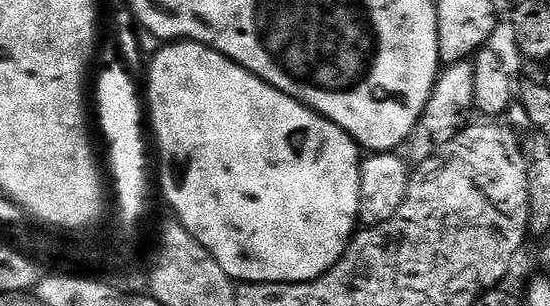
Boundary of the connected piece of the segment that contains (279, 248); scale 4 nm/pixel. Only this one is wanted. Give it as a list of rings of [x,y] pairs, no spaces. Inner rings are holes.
[[[179,40],[163,45],[159,52],[149,59],[148,66],[149,64],[148,122],[154,125],[154,138],[158,141],[159,152],[162,153],[162,194],[174,209],[173,217],[215,258],[228,277],[239,283],[315,282],[335,269],[347,253],[346,245],[354,234],[354,225],[357,227],[360,222],[358,209],[363,155],[358,143],[321,114],[309,110],[296,99],[277,90],[275,86],[270,86],[255,74],[248,73],[231,58],[226,58],[208,46],[201,46],[199,42]]]

